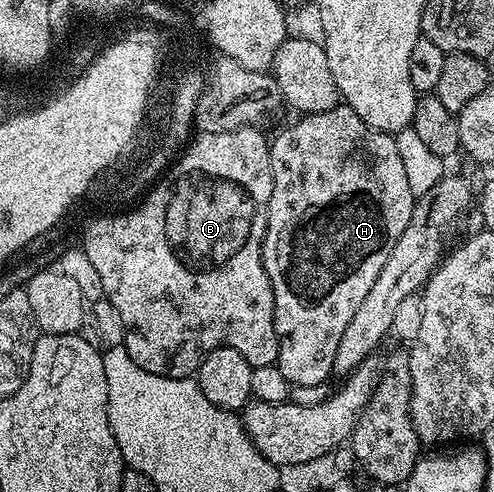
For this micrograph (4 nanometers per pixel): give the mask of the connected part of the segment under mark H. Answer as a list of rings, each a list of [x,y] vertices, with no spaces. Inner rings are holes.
[[[337,105],[334,109],[326,109],[322,113],[313,115],[304,113],[299,118],[297,123],[292,123],[285,131],[278,132],[276,139],[274,135],[270,143],[272,196],[266,217],[266,233],[264,240],[260,242],[262,265],[266,269],[266,277],[270,277],[270,285],[274,293],[274,329],[276,336],[280,338],[280,348],[274,365],[293,388],[316,387],[319,383],[330,379],[334,353],[338,353],[338,341],[342,341],[342,333],[346,333],[346,325],[350,325],[350,320],[354,318],[358,305],[362,305],[366,293],[370,293],[374,281],[378,281],[378,273],[382,273],[382,265],[386,265],[390,252],[394,250],[394,245],[398,245],[398,237],[402,237],[406,225],[410,225],[410,217],[417,200],[417,196],[413,195],[410,185],[406,182],[406,165],[402,165],[398,145],[389,132],[379,131],[366,125],[366,121],[362,121],[362,117],[358,117],[358,113],[354,113],[354,109],[346,105]]]

